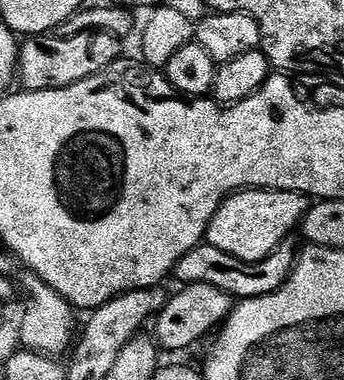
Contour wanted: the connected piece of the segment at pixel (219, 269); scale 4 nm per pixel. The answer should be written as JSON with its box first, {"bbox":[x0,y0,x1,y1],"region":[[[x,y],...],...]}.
{"bbox":[172,237,300,301],"region":[[[291,237],[284,240],[268,257],[260,261],[240,261],[240,257],[232,257],[232,253],[224,253],[224,249],[216,249],[209,245],[199,245],[192,248],[175,265],[172,275],[179,284],[207,283],[216,285],[216,289],[224,289],[224,293],[233,295],[235,300],[241,301],[252,297],[264,297],[276,289],[283,287],[288,277],[294,272],[294,265],[300,254],[299,240]]]}

